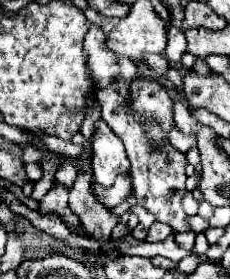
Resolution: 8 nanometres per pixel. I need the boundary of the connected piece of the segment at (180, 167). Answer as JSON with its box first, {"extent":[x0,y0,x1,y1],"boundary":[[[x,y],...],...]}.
{"extent":[84,26,190,232],"boundary":[[[92,26],[84,38],[84,50],[88,52],[88,68],[92,70],[94,92],[102,108],[102,120],[116,132],[116,136],[120,136],[126,146],[135,197],[138,203],[146,206],[156,216],[156,220],[168,222],[174,232],[190,232],[188,216],[180,204],[186,194],[186,156],[170,144],[164,144],[164,148],[148,148],[148,134],[144,132],[144,126],[140,124],[140,120],[136,120],[136,116],[128,112],[128,84],[136,80],[138,68],[126,56],[108,52],[108,48],[104,48],[104,38],[104,32],[98,26]]]}

